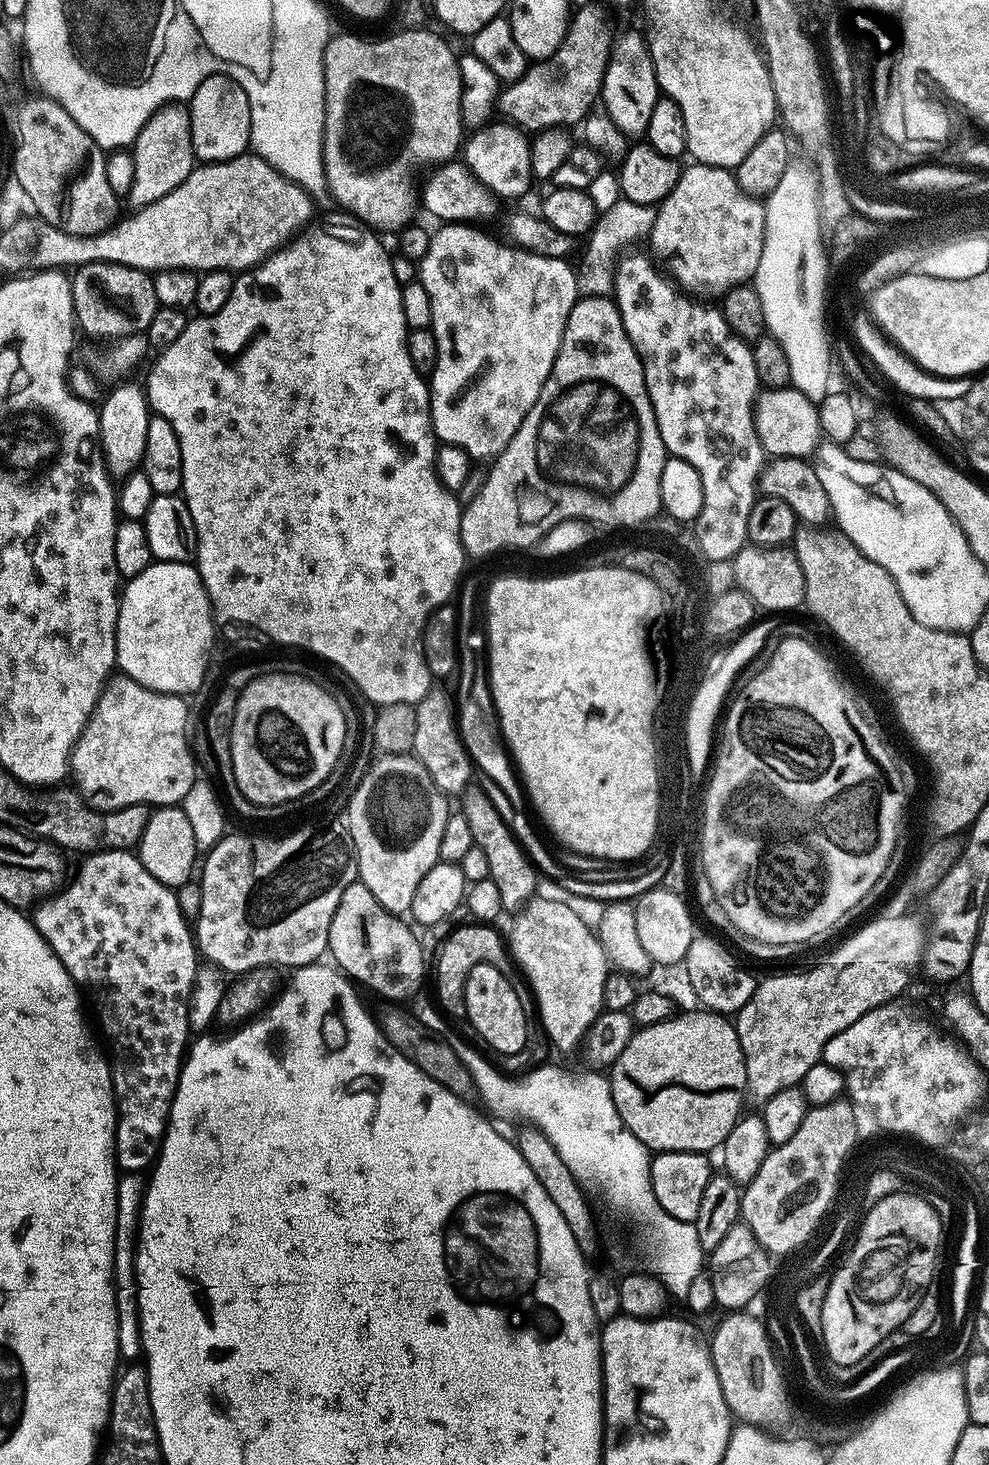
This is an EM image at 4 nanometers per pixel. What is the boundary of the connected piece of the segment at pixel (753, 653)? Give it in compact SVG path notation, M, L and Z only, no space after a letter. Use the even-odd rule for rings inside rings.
M762 620L744 629L742 636L746 641L746 646L734 648L733 652L729 652L728 656L723 657L721 662L714 666L713 674L707 676L703 688L700 688L700 693L695 698L695 703L692 703L691 724L688 724L688 743L691 748L692 768L695 769L697 774L705 774L709 771L710 757L714 752L714 732L712 736L712 727L715 724L717 727L718 721L721 719L722 709L729 699L728 691L731 690L732 683L736 680L736 675L743 668L747 669L751 665L753 658L761 655L769 647L768 639L772 636L772 624L768 620Z

